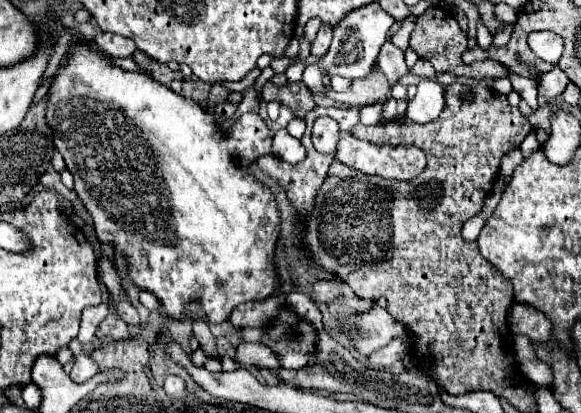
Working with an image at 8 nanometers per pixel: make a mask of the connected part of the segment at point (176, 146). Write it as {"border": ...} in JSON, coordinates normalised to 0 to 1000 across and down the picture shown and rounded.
{"border":[[[126,80],[122,104],[115,128],[108,133],[102,167],[91,186],[88,215],[81,225],[81,249],[77,249],[77,288],[84,312],[95,327],[95,361],[108,375],[115,409],[126,419],[129,429],[129,467],[136,472],[136,482],[143,487],[143,496],[150,501],[150,511],[160,525],[164,540],[164,559],[170,584],[201,593],[222,627],[225,637],[225,676],[236,695],[246,695],[253,705],[260,705],[263,714],[270,714],[270,724],[277,729],[277,738],[284,743],[284,753],[294,768],[312,768],[315,748],[322,734],[329,734],[332,724],[343,724],[349,738],[349,753],[356,758],[356,768],[367,782],[384,782],[404,738],[422,734],[422,729],[449,729],[460,724],[470,700],[480,690],[473,656],[470,656],[470,613],[473,613],[473,593],[477,593],[477,559],[480,559],[480,521],[477,521],[477,501],[470,492],[470,477],[463,462],[456,462],[449,448],[439,443],[435,419],[425,404],[411,404],[401,395],[401,380],[408,375],[411,385],[418,385],[422,395],[435,395],[446,375],[466,370],[466,322],[456,303],[456,293],[442,278],[442,274],[422,274],[411,293],[401,298],[398,327],[387,327],[384,317],[377,317],[370,288],[346,264],[332,240],[312,235],[305,225],[298,225],[291,211],[284,211],[281,201],[267,196],[263,186],[253,186],[250,177],[222,177],[208,162],[201,162],[191,138],[177,133],[177,123],[170,123],[160,104],[136,94],[133,80]]]}

